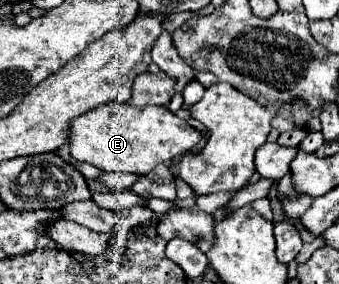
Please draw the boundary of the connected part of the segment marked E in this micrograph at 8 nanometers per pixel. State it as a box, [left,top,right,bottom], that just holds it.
[69,103,201,175]

